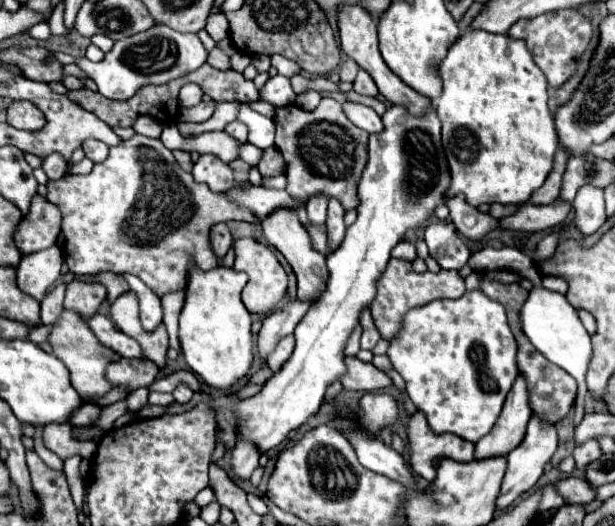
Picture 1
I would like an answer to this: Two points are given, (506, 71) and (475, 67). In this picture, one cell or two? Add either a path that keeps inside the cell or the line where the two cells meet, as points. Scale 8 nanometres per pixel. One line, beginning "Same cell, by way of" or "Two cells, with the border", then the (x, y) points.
Same cell, by way of (490, 67)

